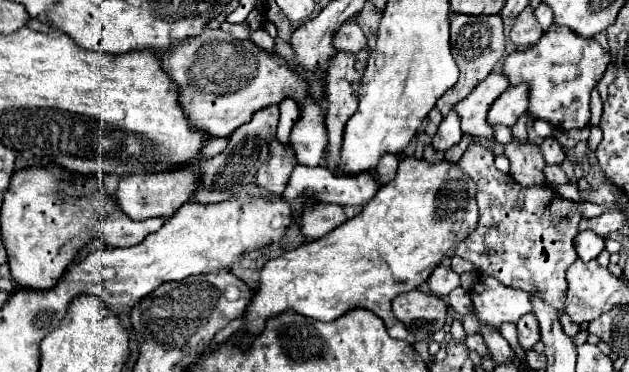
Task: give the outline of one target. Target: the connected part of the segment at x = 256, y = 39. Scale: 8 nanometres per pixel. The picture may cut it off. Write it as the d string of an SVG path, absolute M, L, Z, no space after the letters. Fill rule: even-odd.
M262 17L260 19L260 27L258 27L258 31L254 31L252 33L252 43L254 45L258 45L262 51L266 51L266 53L276 53L276 47L274 47L274 39L264 31L264 25L266 25L268 21Z

